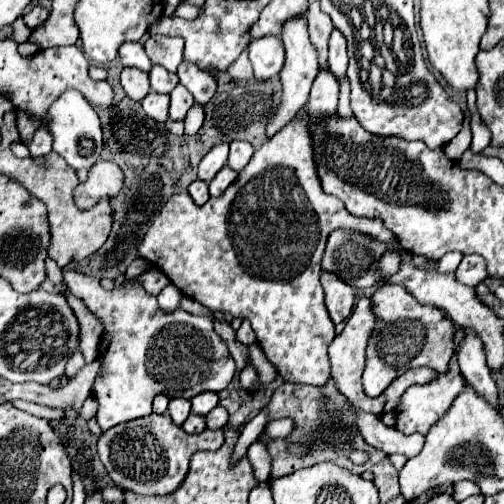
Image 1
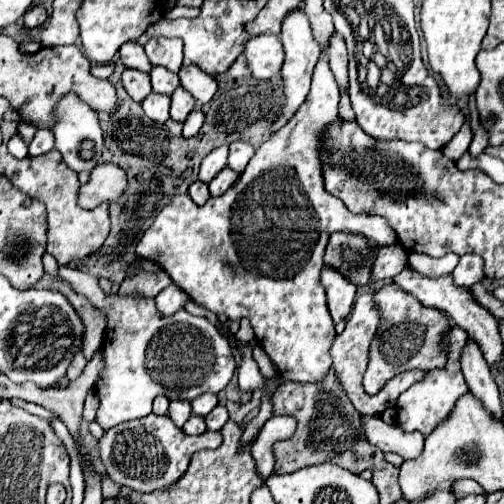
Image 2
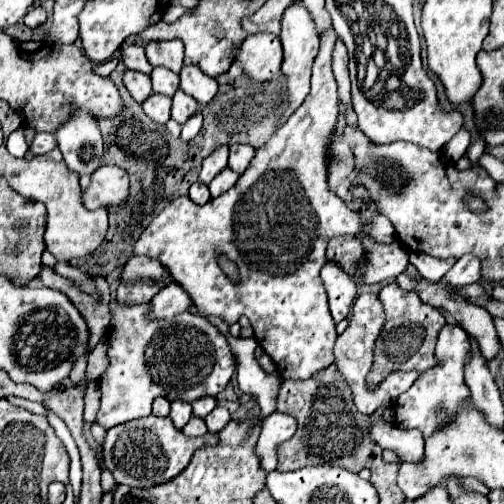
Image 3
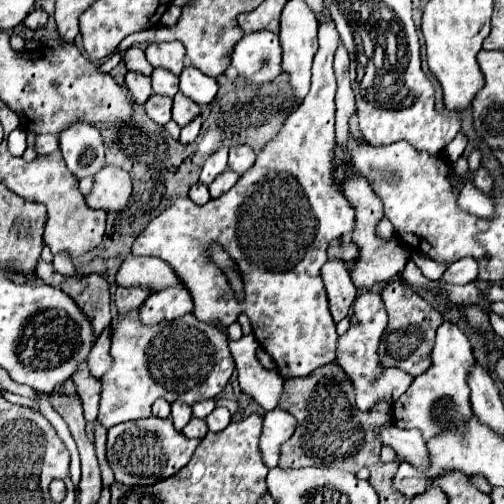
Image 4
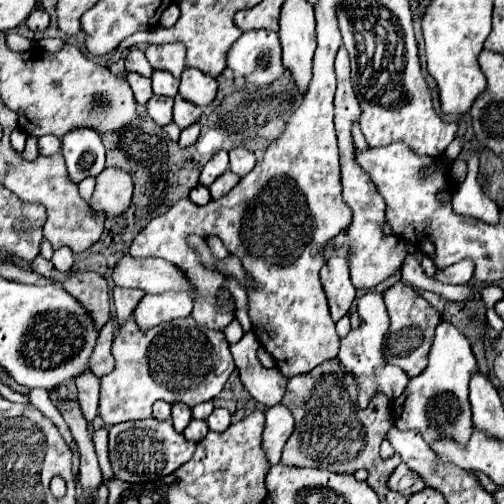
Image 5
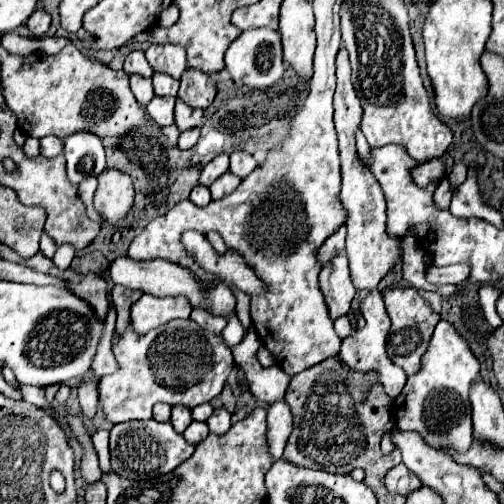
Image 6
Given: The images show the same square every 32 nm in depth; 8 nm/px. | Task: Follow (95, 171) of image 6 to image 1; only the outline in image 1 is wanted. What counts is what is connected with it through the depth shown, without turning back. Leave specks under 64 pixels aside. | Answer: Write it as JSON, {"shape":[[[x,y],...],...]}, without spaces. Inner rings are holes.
{"shape":[[[76,90],[62,92],[58,96],[58,100],[48,108],[44,126],[50,130],[50,134],[54,138],[52,150],[58,152],[68,162],[70,168],[88,170],[92,164],[96,164],[100,160],[100,152],[102,152],[100,120],[98,120],[96,110],[88,104],[88,100],[80,92],[76,92]]]}

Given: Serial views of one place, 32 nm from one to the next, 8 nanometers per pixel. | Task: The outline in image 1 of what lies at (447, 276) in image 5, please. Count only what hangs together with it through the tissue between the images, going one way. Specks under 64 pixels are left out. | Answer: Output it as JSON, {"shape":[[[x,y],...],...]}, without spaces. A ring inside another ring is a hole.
{"shape":[[[476,254],[464,256],[458,270],[456,270],[456,278],[466,286],[478,286],[480,282],[484,282],[488,278],[486,260]]]}

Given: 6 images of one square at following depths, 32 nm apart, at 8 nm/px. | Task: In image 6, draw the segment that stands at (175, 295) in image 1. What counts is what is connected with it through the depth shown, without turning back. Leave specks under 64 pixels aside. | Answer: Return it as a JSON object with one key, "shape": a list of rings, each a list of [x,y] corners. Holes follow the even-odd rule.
{"shape":[[[144,294],[134,306],[130,314],[130,322],[136,332],[146,334],[154,326],[166,324],[174,318],[188,318],[190,302],[186,296],[148,296]]]}

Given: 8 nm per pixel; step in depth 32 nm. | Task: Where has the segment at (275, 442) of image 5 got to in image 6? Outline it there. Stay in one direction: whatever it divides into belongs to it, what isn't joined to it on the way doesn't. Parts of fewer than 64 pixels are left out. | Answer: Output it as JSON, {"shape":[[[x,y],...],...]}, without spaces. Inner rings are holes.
{"shape":[[[280,400],[272,406],[268,406],[268,418],[266,418],[268,430],[266,430],[266,444],[268,444],[268,452],[272,456],[272,460],[280,460],[282,458],[282,450],[284,444],[292,432],[292,414],[288,410],[288,406]]]}

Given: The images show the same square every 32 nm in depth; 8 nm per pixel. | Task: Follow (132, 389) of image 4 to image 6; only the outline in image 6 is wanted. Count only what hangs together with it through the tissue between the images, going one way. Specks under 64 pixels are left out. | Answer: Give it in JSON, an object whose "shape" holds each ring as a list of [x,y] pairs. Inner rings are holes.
{"shape":[[[190,318],[172,320],[144,336],[136,334],[132,324],[128,324],[124,334],[116,338],[112,352],[120,368],[100,378],[102,412],[112,424],[148,420],[152,418],[152,406],[156,402],[166,402],[170,406],[184,404],[188,408],[210,402],[222,392],[234,368],[232,352],[224,338],[200,328]]]}

